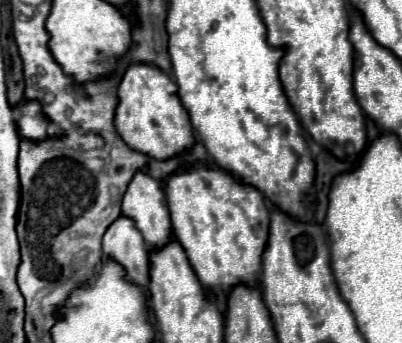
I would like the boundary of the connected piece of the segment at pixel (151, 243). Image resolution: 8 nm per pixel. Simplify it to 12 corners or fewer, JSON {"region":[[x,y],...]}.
{"region":[[134,175],[122,215],[134,221],[150,251],[172,239],[164,187]]}

